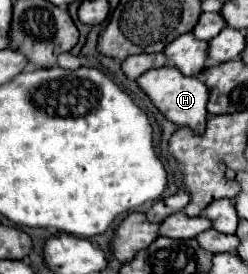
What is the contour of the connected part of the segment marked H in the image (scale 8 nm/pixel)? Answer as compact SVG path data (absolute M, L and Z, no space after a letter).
M163 66L157 70L149 70L139 76L139 86L145 90L145 94L153 100L153 104L177 126L189 126L197 134L205 132L205 124L209 118L207 112L207 102L209 102L209 92L205 82L199 76L183 76L179 68L175 66Z

